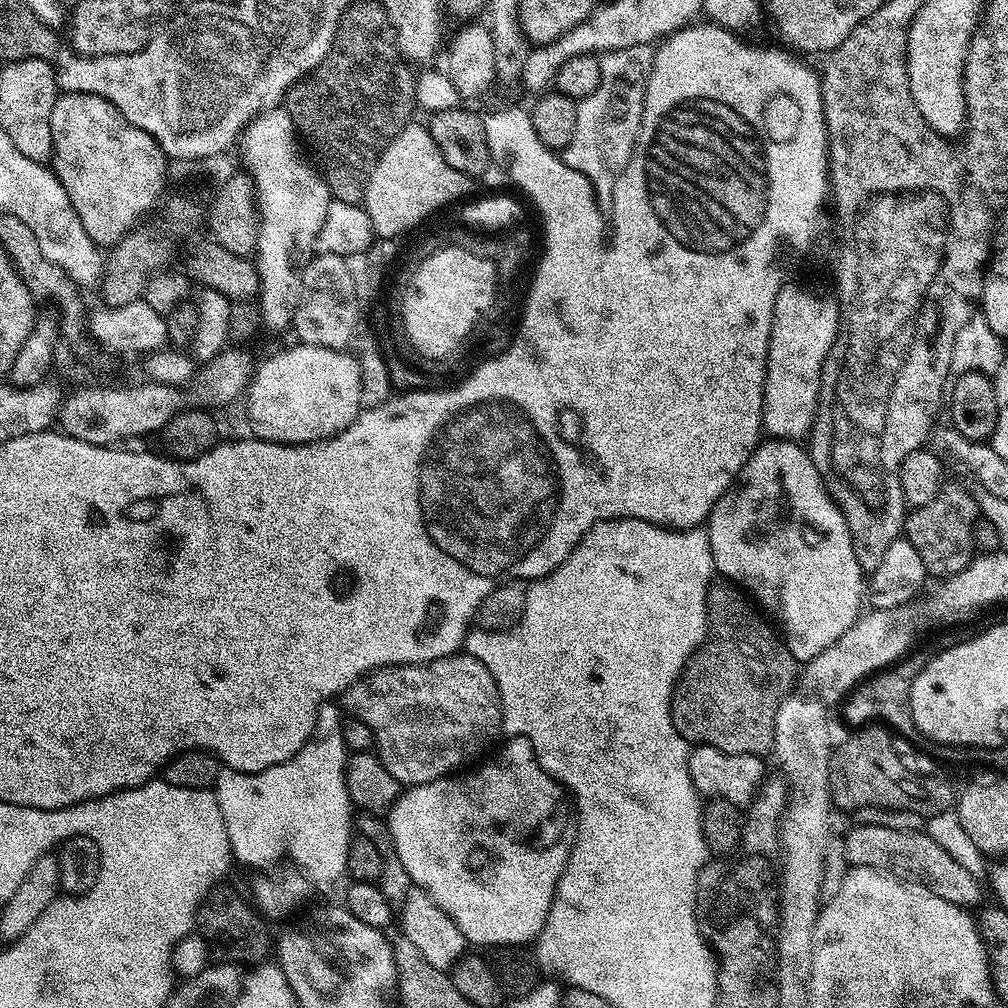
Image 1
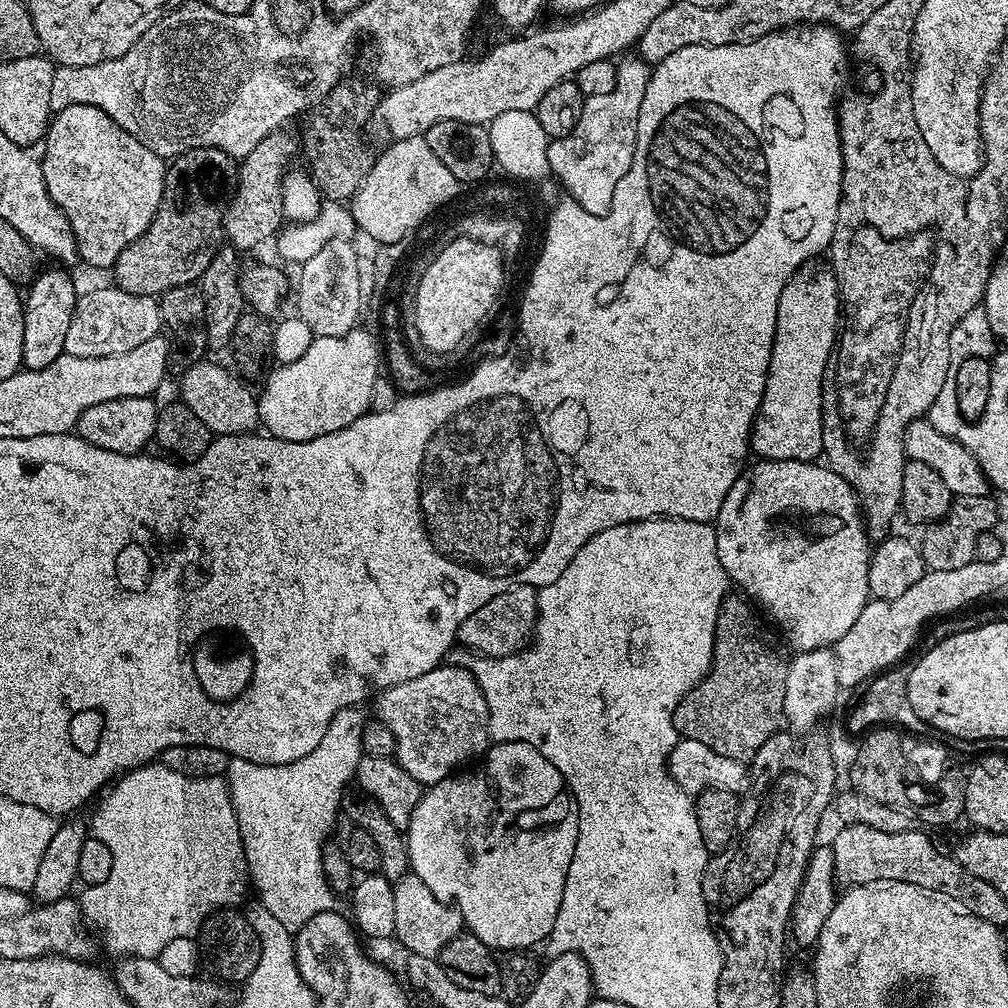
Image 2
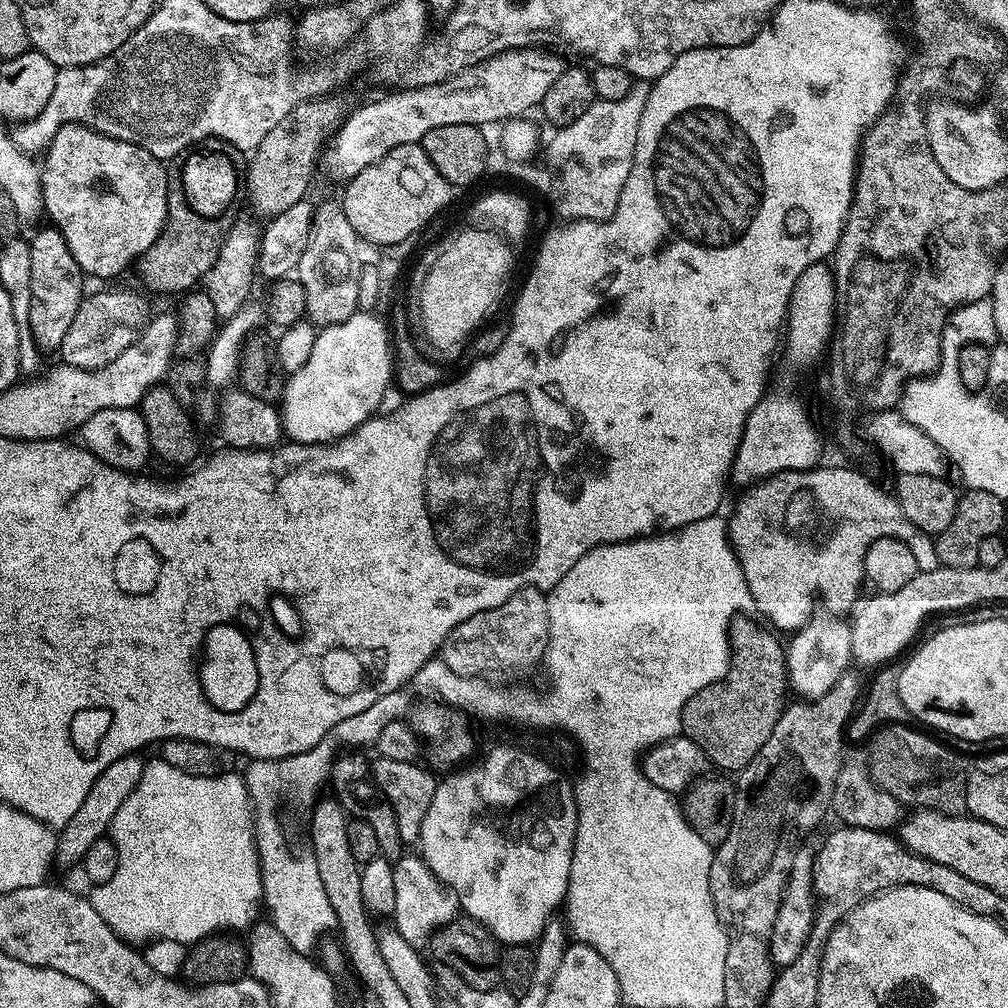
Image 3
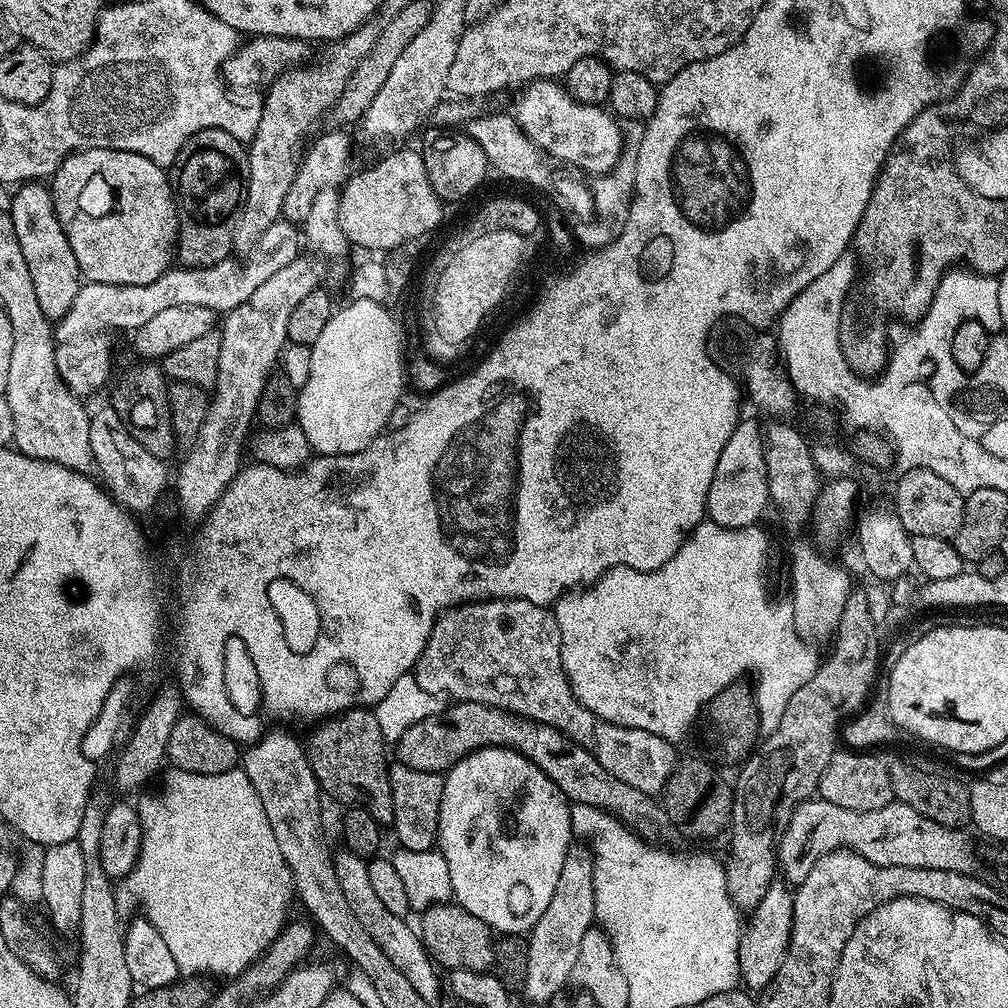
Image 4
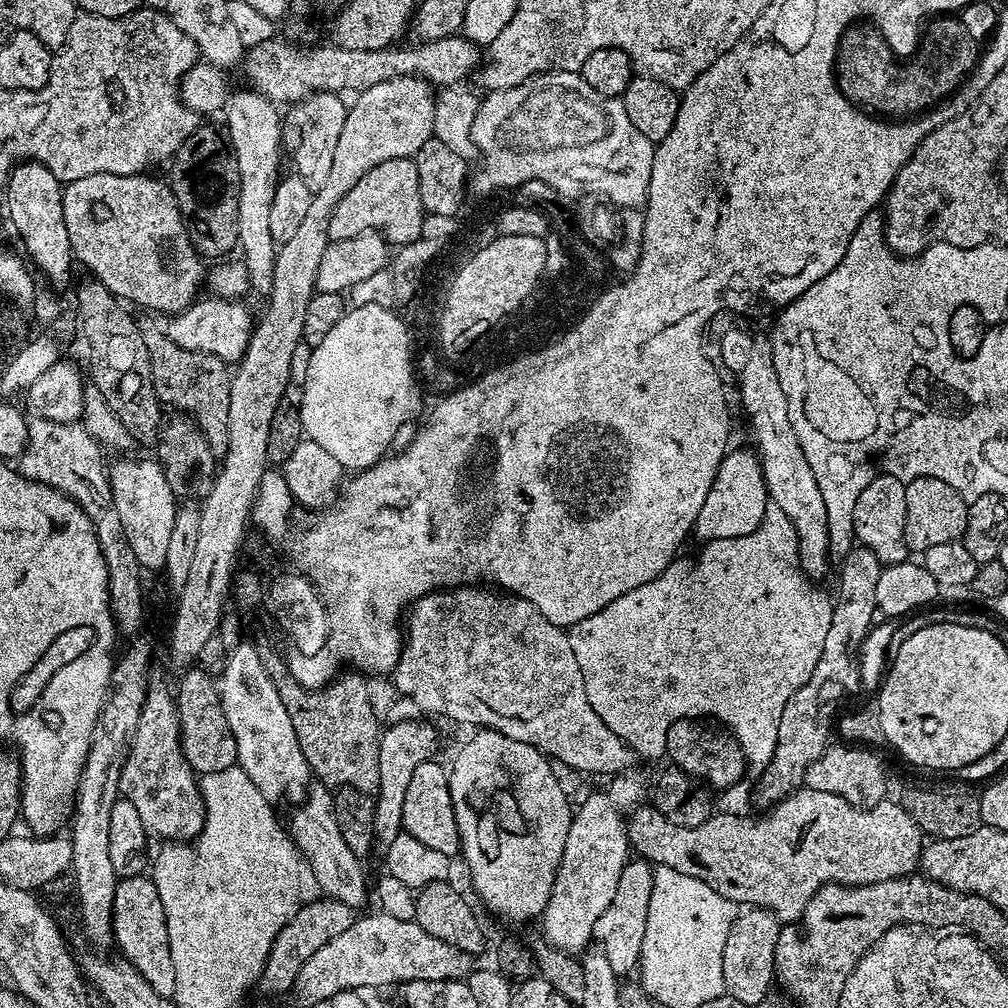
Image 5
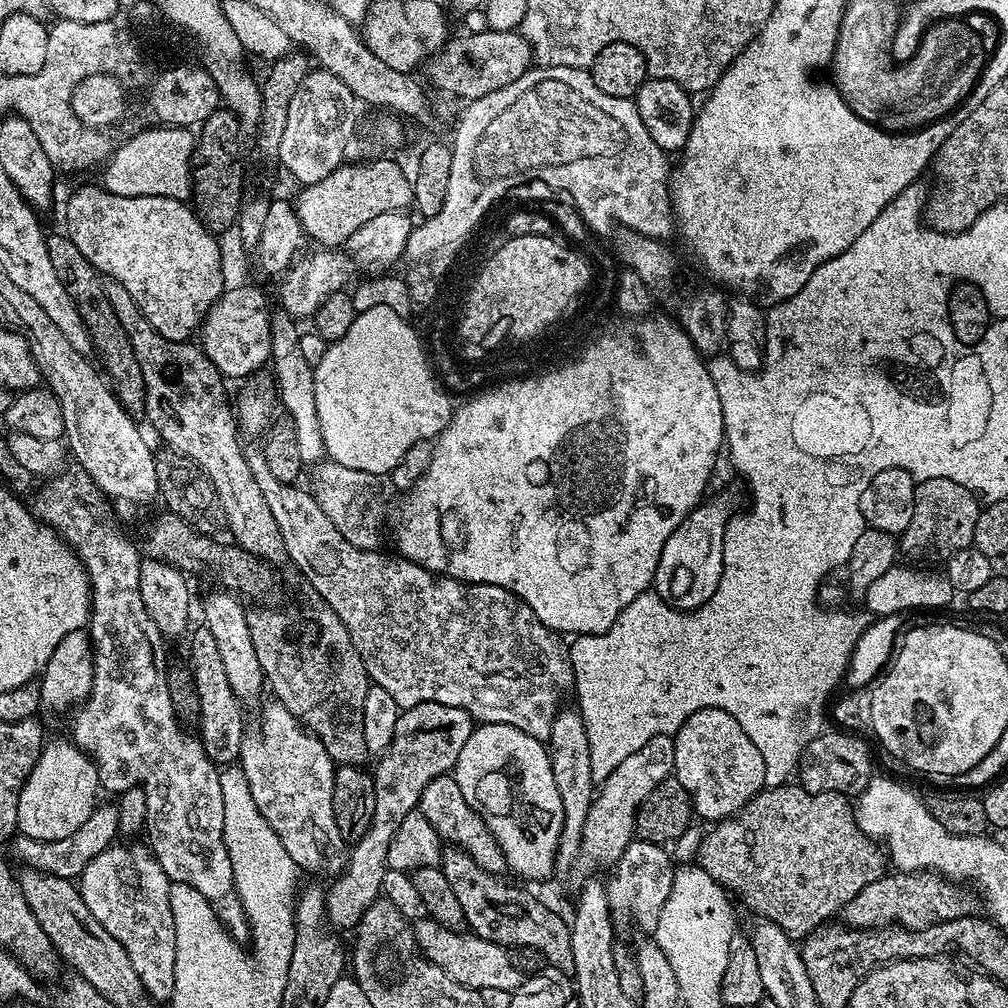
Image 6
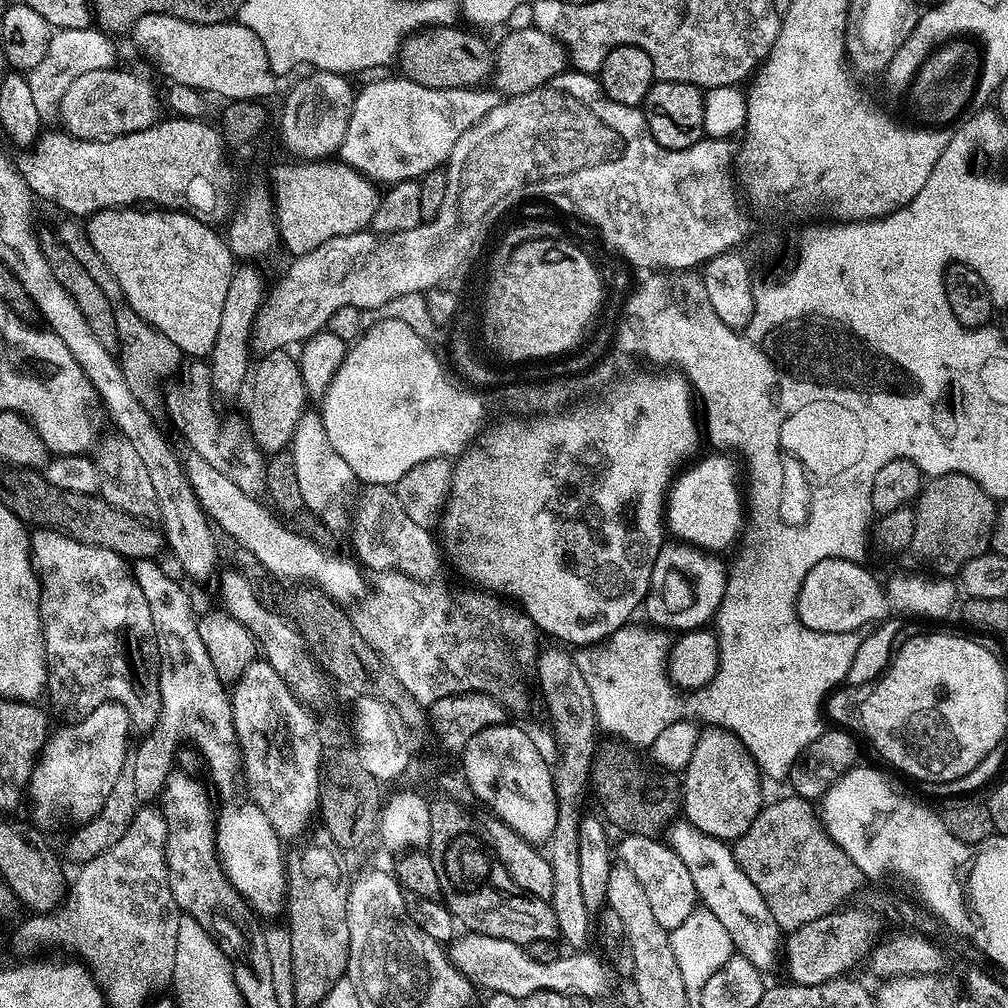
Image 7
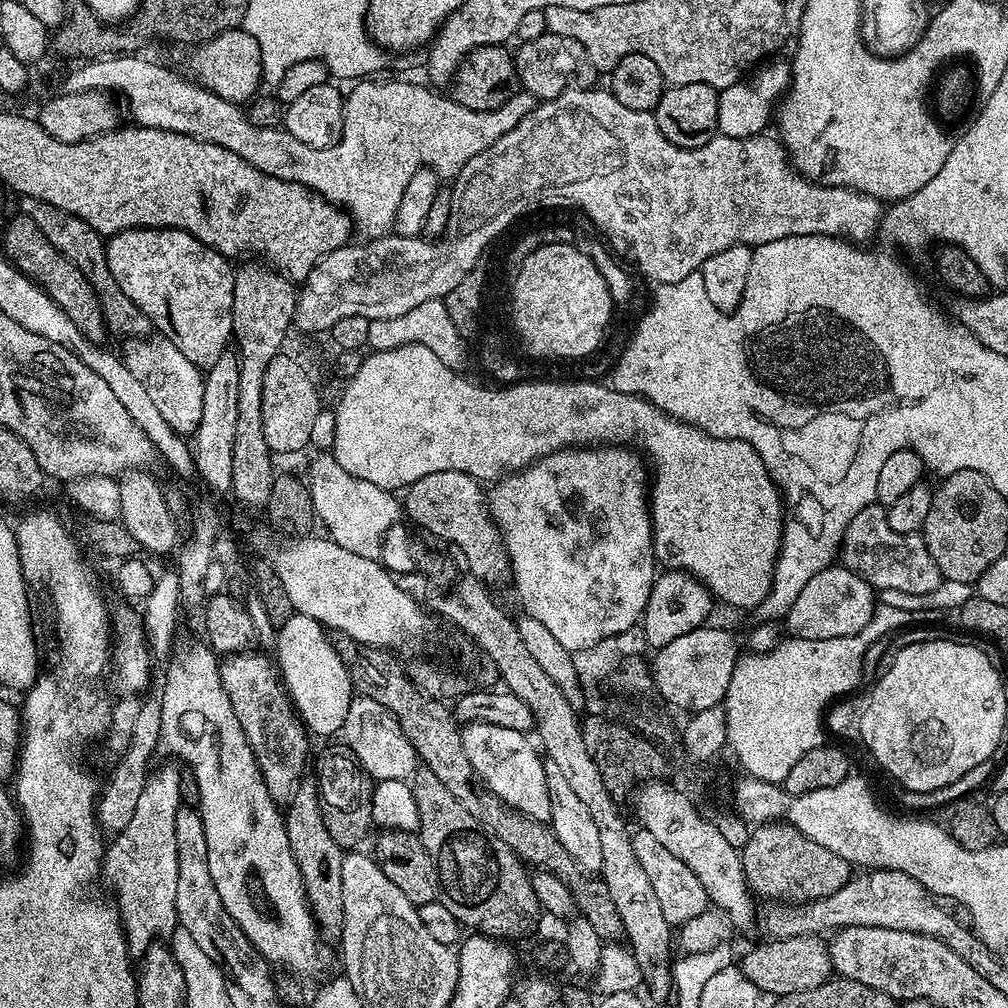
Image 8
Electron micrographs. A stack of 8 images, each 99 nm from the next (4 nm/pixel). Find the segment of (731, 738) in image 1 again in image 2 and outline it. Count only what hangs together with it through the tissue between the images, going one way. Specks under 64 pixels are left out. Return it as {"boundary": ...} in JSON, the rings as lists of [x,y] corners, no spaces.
{"boundary":[[[725,597],[720,604],[712,647],[712,665],[700,683],[680,699],[672,715],[672,725],[676,728],[677,737],[702,742],[702,746],[710,746],[710,750],[714,750],[714,754],[722,754],[722,758],[748,762],[758,754],[767,739],[781,731],[785,723],[784,699],[789,661],[786,656],[784,660],[783,654],[764,633],[759,618],[752,613],[751,603],[743,597],[737,597]]]}

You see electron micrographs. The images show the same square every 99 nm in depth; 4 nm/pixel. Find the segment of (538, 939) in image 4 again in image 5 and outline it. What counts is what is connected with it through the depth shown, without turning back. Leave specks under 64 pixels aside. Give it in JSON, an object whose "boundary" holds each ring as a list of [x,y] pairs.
{"boundary":[[[629,770],[611,777],[601,792],[590,793],[580,808],[578,804],[573,811],[570,834],[566,834],[566,846],[562,846],[562,858],[542,917],[543,939],[558,950],[583,953],[593,943],[594,922],[598,922],[614,902],[620,875],[630,860],[625,814],[641,807],[643,800],[640,799],[646,796],[644,776],[636,771]]]}

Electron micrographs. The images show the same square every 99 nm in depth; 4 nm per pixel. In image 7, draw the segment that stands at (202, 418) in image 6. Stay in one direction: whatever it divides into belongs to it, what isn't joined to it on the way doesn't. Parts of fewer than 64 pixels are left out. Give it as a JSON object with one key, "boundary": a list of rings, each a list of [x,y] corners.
{"boundary":[[[68,223],[72,224],[64,224],[58,228],[61,242],[70,250],[70,254],[74,254],[74,258],[78,258],[78,262],[82,262],[83,268],[90,273],[90,278],[94,278],[94,282],[98,282],[102,294],[106,294],[106,298],[110,298],[110,302],[115,306],[114,322],[116,323],[116,340],[118,345],[120,344],[118,359],[122,374],[126,378],[130,390],[134,390],[134,398],[138,398],[138,402],[142,402],[144,408],[155,409],[155,404],[160,400],[160,383],[163,382],[164,376],[172,376],[180,368],[181,350],[178,346],[174,346],[174,342],[170,342],[170,338],[166,338],[158,329],[150,327],[125,302],[114,274],[110,274],[106,262],[102,262],[102,258],[98,258],[98,250],[94,250],[94,246],[90,246],[87,231],[81,225],[80,228],[76,225],[79,223]]]}

